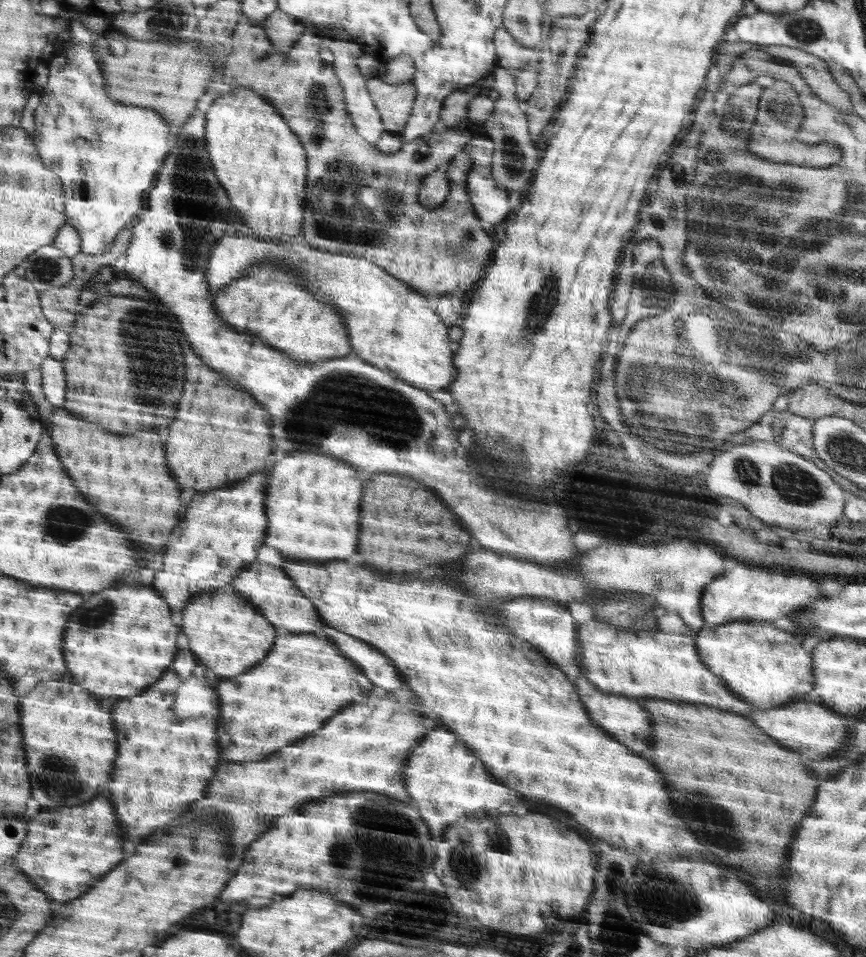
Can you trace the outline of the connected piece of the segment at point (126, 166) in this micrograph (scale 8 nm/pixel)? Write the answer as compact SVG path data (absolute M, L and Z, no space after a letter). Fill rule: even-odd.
M74 22L74 36L74 44L48 63L50 77L36 110L35 138L41 157L65 183L69 224L81 232L83 252L98 255L104 254L128 224L144 212L146 192L155 187L158 174L172 153L174 142L170 142L170 134L178 132L178 128L170 128L156 110L136 108L106 92L108 84L104 66L97 54L97 42L108 37L104 32L91 32L82 22Z

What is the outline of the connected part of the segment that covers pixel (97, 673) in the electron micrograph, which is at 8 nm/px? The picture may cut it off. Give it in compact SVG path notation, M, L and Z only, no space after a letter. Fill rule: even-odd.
M122 586L88 596L82 610L74 613L69 622L65 638L65 659L68 662L73 680L80 683L97 698L122 700L144 694L156 684L166 670L174 664L178 656L178 634L182 632L174 620L181 620L175 610L170 608L166 598L162 598L154 588L148 586Z

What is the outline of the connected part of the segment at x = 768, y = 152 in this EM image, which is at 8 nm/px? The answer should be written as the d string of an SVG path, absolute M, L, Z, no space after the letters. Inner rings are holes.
M774 80L770 90L762 94L762 110L758 112L758 122L756 128L750 132L750 150L758 154L762 160L770 162L786 162L786 164L802 164L802 166L832 166L841 159L841 150L831 142L824 144L802 144L798 142L796 132L800 130L800 116L802 116L802 106L798 104L798 96L792 90L792 86L784 80Z

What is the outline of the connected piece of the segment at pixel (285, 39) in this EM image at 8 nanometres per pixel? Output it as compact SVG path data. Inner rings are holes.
M278 9L270 14L264 26L266 32L270 32L270 38L274 38L274 47L277 50L290 50L300 34L304 34L304 26L296 18Z

